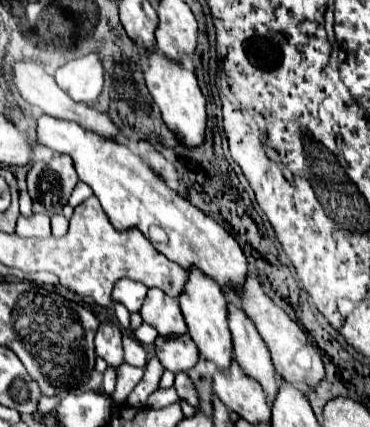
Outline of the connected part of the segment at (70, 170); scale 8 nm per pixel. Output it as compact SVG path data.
M53 155L47 163L37 161L27 173L27 187L33 199L35 213L47 213L49 217L63 211L71 191L77 183L75 165L69 155Z

